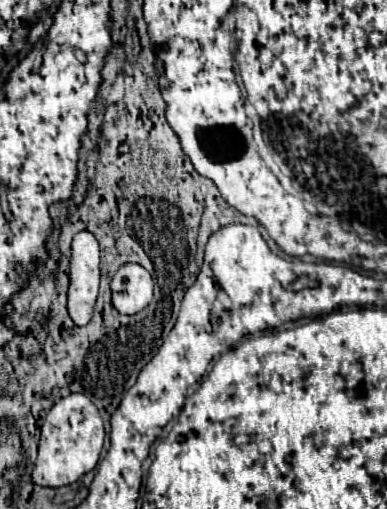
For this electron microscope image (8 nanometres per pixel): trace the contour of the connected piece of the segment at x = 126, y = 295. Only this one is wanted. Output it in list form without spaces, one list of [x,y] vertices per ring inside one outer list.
[[[125,263],[111,279],[113,305],[119,313],[135,315],[145,309],[153,297],[153,279],[137,263]]]

